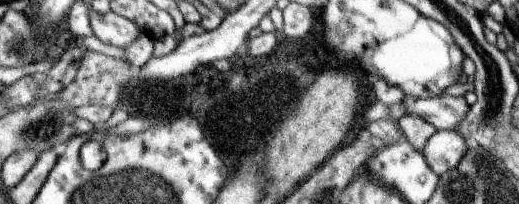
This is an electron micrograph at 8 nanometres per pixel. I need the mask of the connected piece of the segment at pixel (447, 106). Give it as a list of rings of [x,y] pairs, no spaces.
[[[446,94],[430,98],[404,95],[399,104],[403,107],[403,116],[419,116],[436,130],[454,129],[468,108],[463,96]]]

